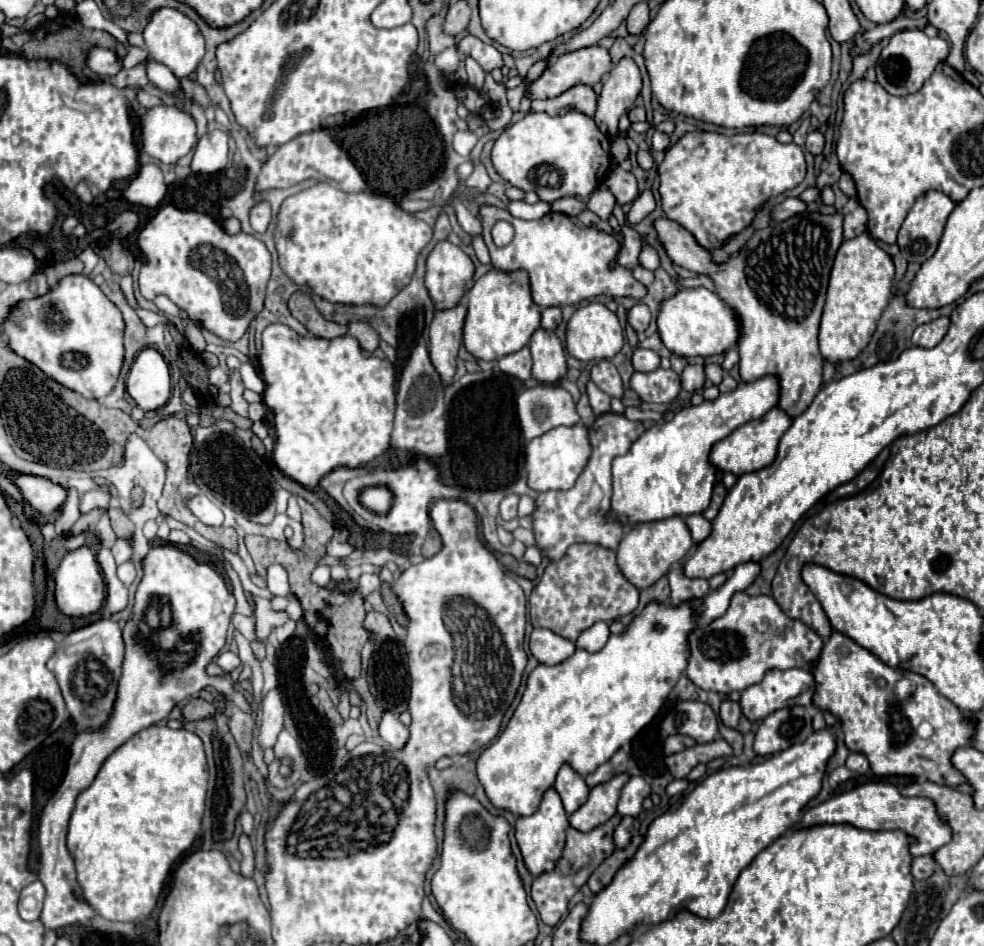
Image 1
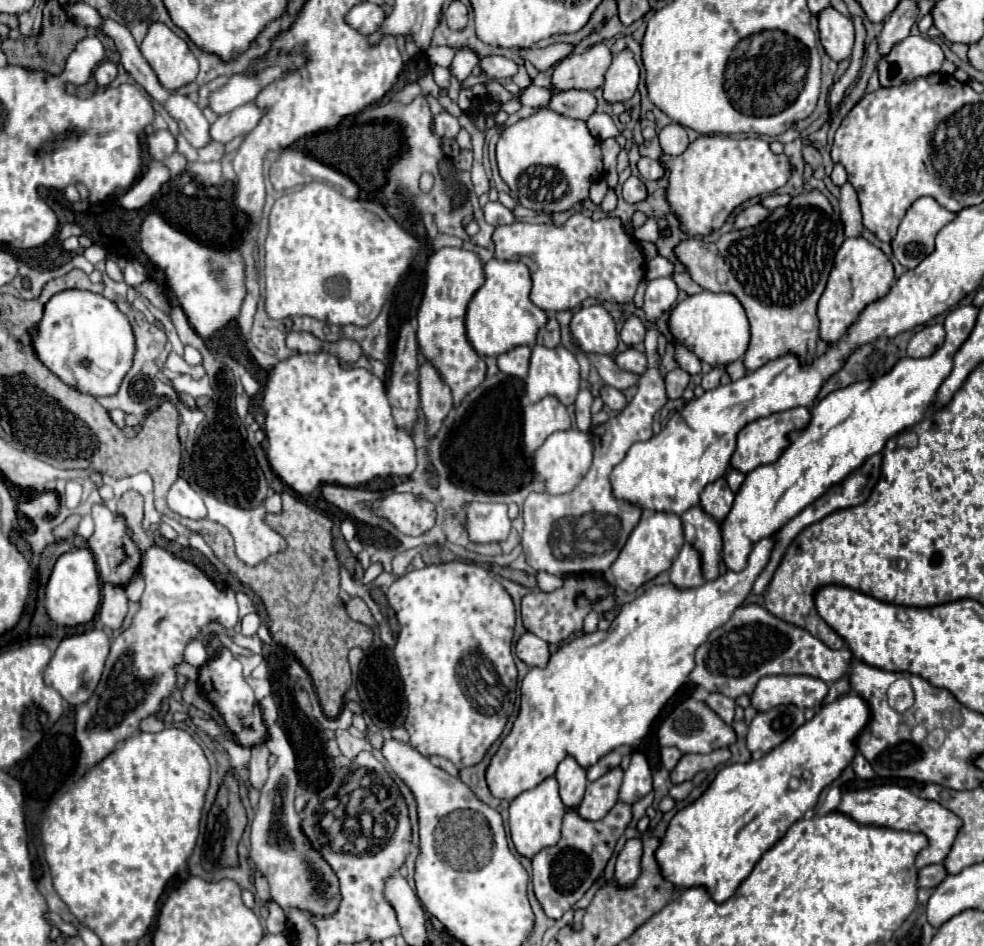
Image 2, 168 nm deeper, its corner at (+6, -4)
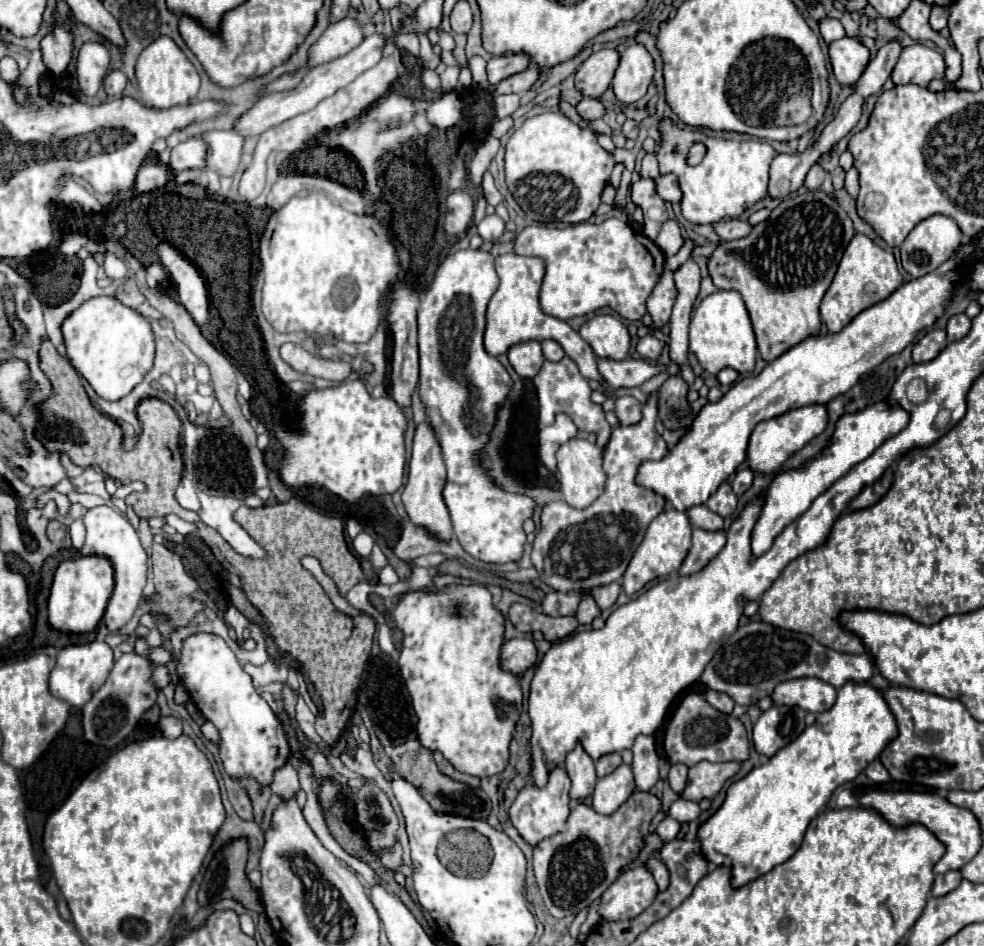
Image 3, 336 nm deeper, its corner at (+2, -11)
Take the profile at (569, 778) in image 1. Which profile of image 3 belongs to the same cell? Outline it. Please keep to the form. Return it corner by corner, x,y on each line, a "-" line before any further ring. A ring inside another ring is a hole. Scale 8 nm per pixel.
577,742
577,746
567,754
565,768
567,768
569,778
573,782
573,786
571,786
571,798
585,800
587,796
591,796
593,790
595,790
595,782
597,782
595,762
583,750
581,742

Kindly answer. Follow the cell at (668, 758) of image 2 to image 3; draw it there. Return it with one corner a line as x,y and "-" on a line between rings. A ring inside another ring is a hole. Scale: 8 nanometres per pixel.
675,764
675,766
671,766
667,780
669,780
671,790
677,792
677,794
681,794
683,788
685,788
685,782
687,782
687,766
685,766
685,764

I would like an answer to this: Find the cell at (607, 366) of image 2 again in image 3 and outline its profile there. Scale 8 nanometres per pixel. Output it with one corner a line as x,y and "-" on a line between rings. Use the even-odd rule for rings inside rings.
515,252
497,256
495,262
497,274
499,274
499,288
493,294
493,298
489,300
489,308
487,308
487,328
485,328
485,350
491,356
499,356
505,354
513,344
525,342
525,340
555,340
561,344
561,348
565,350
565,354
577,362
581,374
589,380
597,380
603,382
601,376
597,376
597,364
595,364
595,354
589,348
589,344
579,336
579,332
575,332
567,322
553,318
549,314
545,314
539,308
539,288
541,288
541,280
545,276
545,262
537,256
521,256

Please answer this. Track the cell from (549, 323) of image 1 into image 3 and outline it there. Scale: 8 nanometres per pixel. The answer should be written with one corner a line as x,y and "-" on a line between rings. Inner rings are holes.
545,340
541,346
543,346
543,354
545,354
545,358
551,360
551,362
559,362
559,360
565,356
563,348
561,348
555,340

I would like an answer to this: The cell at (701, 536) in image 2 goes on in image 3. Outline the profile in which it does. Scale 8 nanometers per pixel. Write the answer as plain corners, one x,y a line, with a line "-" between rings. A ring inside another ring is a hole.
705,504
691,506
687,510
687,516
689,516
691,524
697,528
705,528
705,530
721,530
723,528
723,518
717,516
715,512
711,512

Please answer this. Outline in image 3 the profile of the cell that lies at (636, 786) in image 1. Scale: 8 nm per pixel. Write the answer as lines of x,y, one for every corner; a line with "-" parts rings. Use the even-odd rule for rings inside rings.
637,736
633,744
633,774
635,790
651,790
659,780
659,756
655,750
653,736

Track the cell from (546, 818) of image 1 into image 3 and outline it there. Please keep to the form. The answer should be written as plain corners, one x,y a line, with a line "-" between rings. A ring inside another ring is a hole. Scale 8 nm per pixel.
557,766
555,770
549,772
549,780
543,788
529,782
519,790
515,802
511,804
509,814
511,814
513,826
519,830
519,834
529,844
535,846
545,836
553,836
553,834
565,830
565,822
567,822
567,816
569,816
569,788
571,788
571,780
567,776
565,766

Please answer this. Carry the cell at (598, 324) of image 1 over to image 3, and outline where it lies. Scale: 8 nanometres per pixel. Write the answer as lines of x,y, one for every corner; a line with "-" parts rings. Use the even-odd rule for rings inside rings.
597,314
579,328
581,338
591,346
595,356
625,360
631,348
631,336
623,322
609,314

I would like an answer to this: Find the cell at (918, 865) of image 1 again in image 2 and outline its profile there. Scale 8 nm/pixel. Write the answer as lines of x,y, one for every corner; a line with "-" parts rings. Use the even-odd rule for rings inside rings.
927,865
919,871
919,887
937,887
945,875
947,871
943,865

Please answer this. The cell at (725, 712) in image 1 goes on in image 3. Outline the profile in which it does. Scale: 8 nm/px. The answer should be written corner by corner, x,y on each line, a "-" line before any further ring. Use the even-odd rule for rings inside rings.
707,690
707,692
705,692
705,700
707,700
713,708
717,708
719,712
731,714
731,710
733,710
733,700
731,700
731,696
727,696
727,694
723,694
723,692

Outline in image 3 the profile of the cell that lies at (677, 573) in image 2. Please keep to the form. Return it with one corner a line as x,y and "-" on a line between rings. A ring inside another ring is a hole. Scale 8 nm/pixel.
693,528
693,546
679,568
679,574
685,576
689,572
697,572
697,568
703,568
721,548
725,546
725,530
703,530
703,528

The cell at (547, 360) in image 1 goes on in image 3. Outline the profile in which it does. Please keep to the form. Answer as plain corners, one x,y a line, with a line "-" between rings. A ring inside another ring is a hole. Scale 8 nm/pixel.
567,356
559,362
549,362
545,360
539,374
533,378
533,382
537,384
537,398
541,400
541,426
549,426
555,422
555,416
559,412
567,414
573,418
573,422
577,424
579,430
585,432
597,432
599,436
599,446
605,448
607,438
611,434
611,426
605,420
605,412
601,408
601,404
595,404
591,400
591,388
587,378
581,376
577,364
573,364
573,360
569,360

